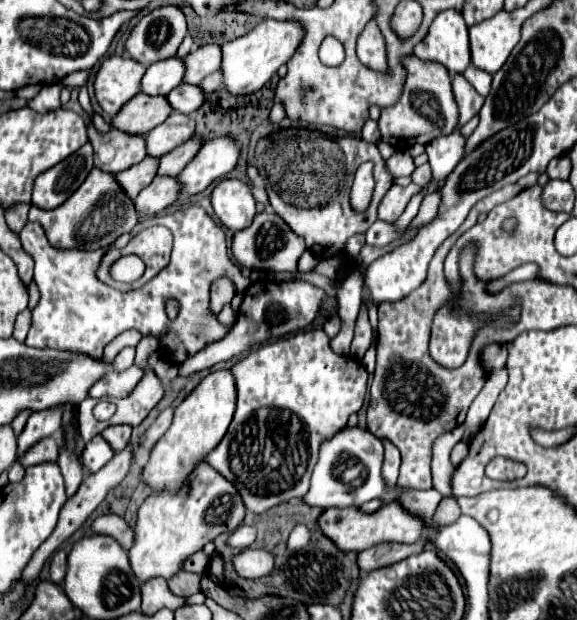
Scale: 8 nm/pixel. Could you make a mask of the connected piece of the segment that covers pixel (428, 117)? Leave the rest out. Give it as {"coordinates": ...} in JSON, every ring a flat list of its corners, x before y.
{"coordinates":[[406,55,404,59,406,81,400,99,392,107,384,107,378,119,382,125,382,141,388,141,396,147,410,147,414,143,430,143,436,137,450,135,456,131,456,99,452,95,450,73,440,67,440,63,424,63,414,55]]}

